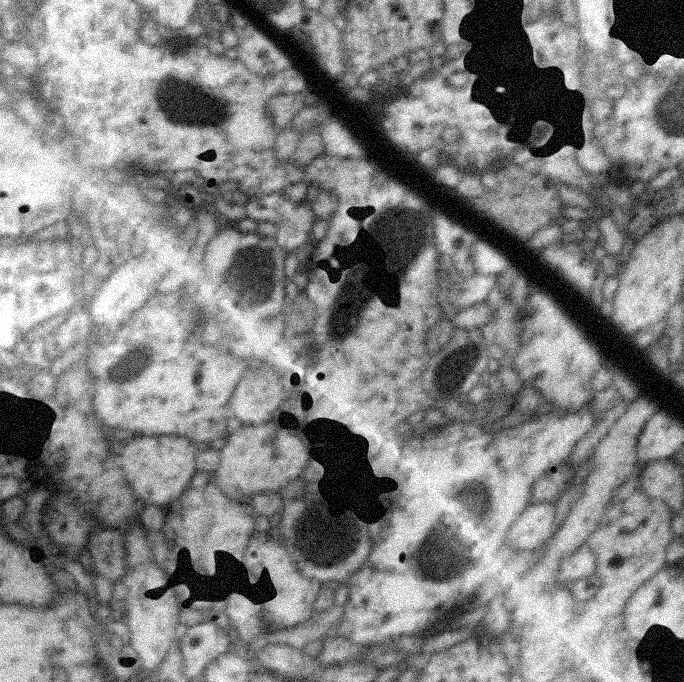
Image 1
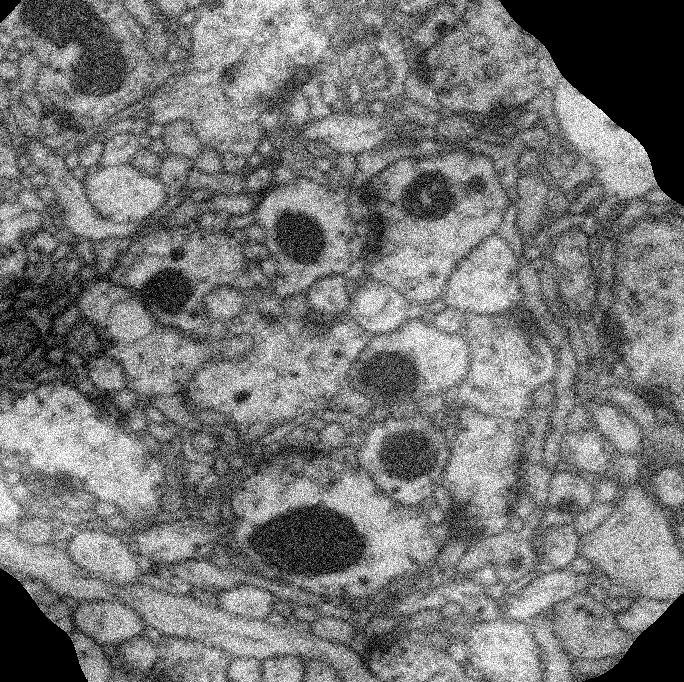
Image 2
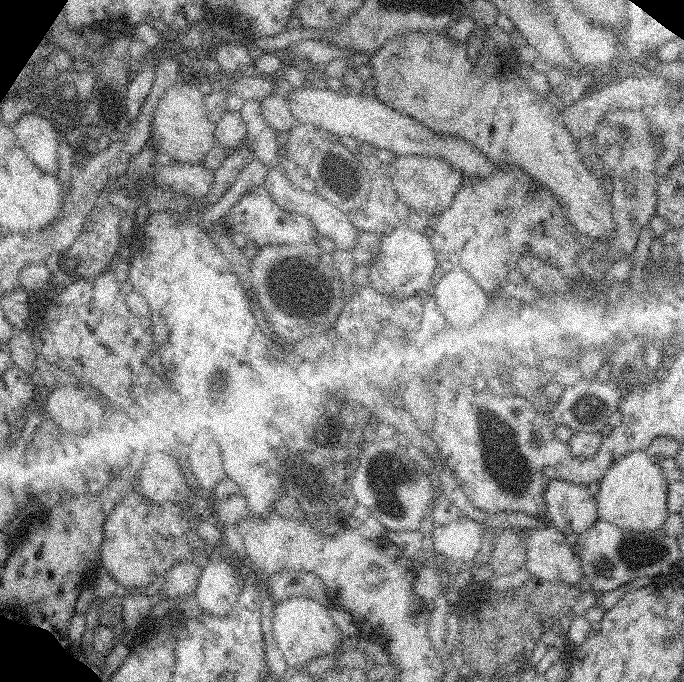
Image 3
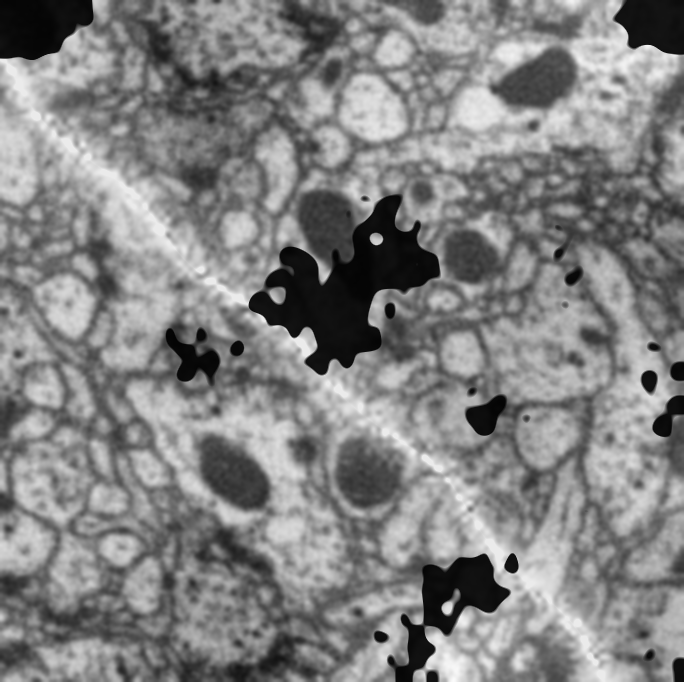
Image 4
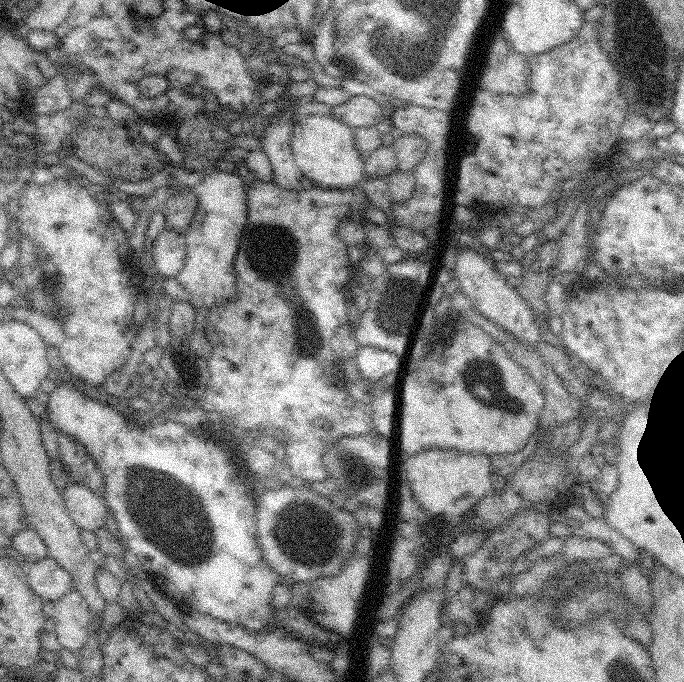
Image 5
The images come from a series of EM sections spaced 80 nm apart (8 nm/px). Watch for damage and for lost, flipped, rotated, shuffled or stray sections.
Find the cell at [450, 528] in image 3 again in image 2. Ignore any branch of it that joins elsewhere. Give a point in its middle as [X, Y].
[104, 373]

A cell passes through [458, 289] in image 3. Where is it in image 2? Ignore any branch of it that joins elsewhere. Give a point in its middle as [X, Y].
[378, 309]

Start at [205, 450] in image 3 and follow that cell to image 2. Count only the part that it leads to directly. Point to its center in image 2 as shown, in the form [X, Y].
[249, 603]

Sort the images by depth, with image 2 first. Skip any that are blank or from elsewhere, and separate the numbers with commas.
2, 5, 1, 4, 3

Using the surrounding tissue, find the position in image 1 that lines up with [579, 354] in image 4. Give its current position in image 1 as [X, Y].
[135, 387]

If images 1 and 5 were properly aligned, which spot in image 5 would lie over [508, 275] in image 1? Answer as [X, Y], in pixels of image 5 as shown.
[156, 279]

